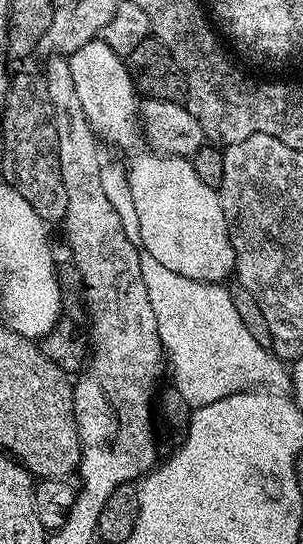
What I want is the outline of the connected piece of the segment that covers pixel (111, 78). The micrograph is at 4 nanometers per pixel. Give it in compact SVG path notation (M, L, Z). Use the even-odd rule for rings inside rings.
M94 40L83 44L83 48L76 50L74 54L68 55L71 77L75 79L75 88L79 92L79 100L83 103L83 112L87 112L89 127L97 135L102 143L110 142L113 146L122 146L129 150L139 142L139 94L133 84L133 78L129 74L126 59L116 54L103 40Z

